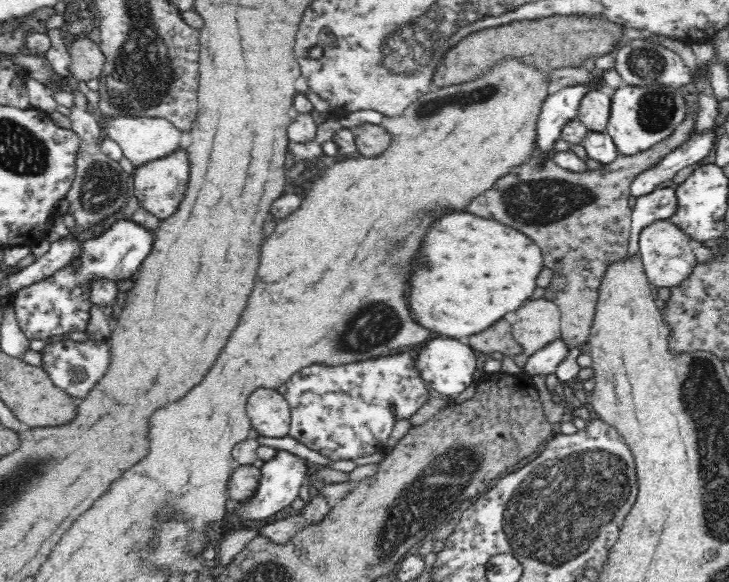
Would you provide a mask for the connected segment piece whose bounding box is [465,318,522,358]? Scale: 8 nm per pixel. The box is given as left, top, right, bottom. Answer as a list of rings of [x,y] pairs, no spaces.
[[[504,318],[498,324],[486,328],[484,332],[470,335],[465,342],[468,342],[474,351],[484,354],[501,352],[512,358],[514,354],[522,352],[522,345],[511,333],[511,324]]]

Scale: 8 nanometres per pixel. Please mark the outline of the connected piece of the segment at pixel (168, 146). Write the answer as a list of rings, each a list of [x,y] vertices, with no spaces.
[[[114,116],[100,120],[104,135],[120,145],[123,156],[126,156],[134,167],[158,160],[172,154],[180,147],[182,131],[164,118],[147,116]]]

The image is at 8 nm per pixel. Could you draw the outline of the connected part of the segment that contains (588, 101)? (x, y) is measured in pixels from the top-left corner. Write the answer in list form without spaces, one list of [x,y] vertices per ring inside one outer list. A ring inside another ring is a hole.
[[[600,89],[589,90],[581,99],[576,118],[589,131],[604,133],[610,116],[611,98]]]

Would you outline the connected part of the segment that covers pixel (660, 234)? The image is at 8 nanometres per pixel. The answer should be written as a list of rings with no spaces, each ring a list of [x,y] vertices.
[[[656,220],[639,232],[639,247],[637,251],[641,255],[643,268],[648,278],[648,282],[655,284],[657,287],[672,288],[678,286],[683,280],[693,272],[698,264],[693,252],[695,245],[686,236],[678,225],[670,221]]]

